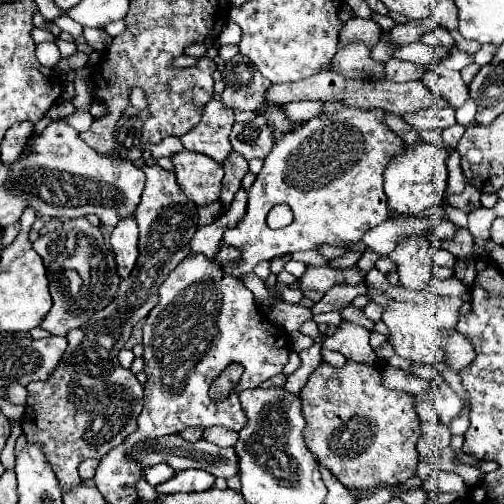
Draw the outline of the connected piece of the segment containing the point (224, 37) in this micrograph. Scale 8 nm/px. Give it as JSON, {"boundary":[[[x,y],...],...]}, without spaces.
{"boundary":[[[227,22],[219,34],[221,44],[239,44],[241,42],[241,28],[235,22]]]}

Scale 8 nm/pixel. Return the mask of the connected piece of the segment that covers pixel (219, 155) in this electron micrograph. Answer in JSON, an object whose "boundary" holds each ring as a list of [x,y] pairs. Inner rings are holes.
{"boundary":[[[213,98],[209,104],[205,104],[201,122],[189,134],[183,134],[181,142],[187,150],[205,154],[215,162],[225,162],[231,154],[229,132],[233,122],[233,110],[225,108],[221,100]]]}

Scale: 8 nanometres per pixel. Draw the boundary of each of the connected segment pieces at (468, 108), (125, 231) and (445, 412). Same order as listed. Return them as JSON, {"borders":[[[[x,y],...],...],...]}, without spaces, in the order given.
{"borders":[[[[467,100],[465,106],[459,108],[459,110],[455,112],[455,116],[457,116],[457,124],[461,124],[461,126],[467,128],[467,126],[473,122],[473,118],[475,118],[475,110],[477,110],[477,104],[475,104],[473,100]]],[[[125,216],[125,220],[119,220],[117,226],[111,232],[111,246],[115,252],[119,276],[127,278],[135,266],[135,260],[139,256],[137,248],[137,222],[135,216]]],[[[435,384],[435,388],[431,390],[431,396],[433,396],[433,408],[439,414],[439,420],[445,424],[449,424],[463,406],[459,396],[453,392],[449,384]]]]}

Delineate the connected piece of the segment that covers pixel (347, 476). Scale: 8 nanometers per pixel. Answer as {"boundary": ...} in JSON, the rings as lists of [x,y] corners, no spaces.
{"boundary":[[[349,360],[341,370],[335,370],[323,362],[303,386],[301,400],[307,420],[303,432],[307,446],[317,456],[319,464],[335,474],[345,488],[373,490],[381,484],[397,486],[417,474],[419,454],[415,444],[421,430],[415,412],[415,396],[387,390],[381,384],[379,366]]]}

